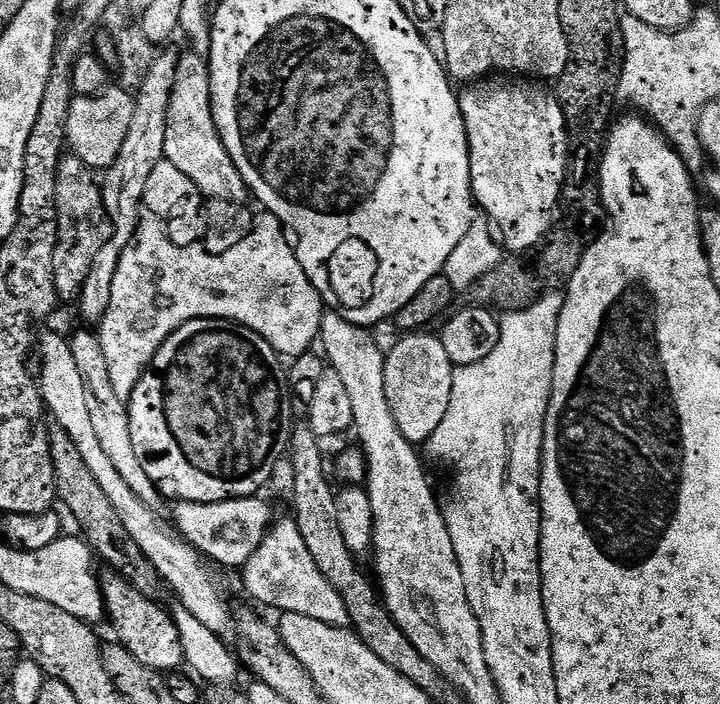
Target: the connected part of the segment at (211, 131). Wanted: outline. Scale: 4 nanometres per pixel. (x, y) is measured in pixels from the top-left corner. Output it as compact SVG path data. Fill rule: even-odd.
M192 50L185 51L178 62L174 90L166 110L166 146L164 159L169 160L194 186L200 195L210 200L233 200L239 204L249 199L250 193L238 166L230 158L212 113L210 94L210 70L208 61Z

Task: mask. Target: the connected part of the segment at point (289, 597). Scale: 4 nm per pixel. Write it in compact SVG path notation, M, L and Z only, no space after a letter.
M277 519L263 542L250 554L250 558L242 569L244 588L260 604L268 608L277 608L277 613L297 612L306 618L314 618L318 622L326 622L335 628L348 628L348 610L346 602L326 582L322 570L314 563L310 550L306 550L306 542L302 534L298 534L295 519Z

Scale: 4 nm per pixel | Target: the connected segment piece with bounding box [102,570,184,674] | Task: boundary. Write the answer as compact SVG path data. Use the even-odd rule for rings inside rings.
M115 571L105 572L102 576L104 607L107 619L112 619L112 624L116 627L115 639L126 650L130 650L130 654L134 654L138 662L143 662L154 670L168 674L171 673L171 668L181 667L184 664L182 642L178 638L178 626L171 611L167 607L159 608L153 597L144 596Z

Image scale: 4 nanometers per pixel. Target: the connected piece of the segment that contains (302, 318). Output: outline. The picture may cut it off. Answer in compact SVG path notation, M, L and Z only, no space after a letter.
M142 202L139 204L134 217L137 223L135 233L122 252L115 271L111 292L116 292L116 296L110 294L110 306L98 326L102 354L106 354L106 362L110 366L110 386L114 386L118 398L125 402L131 398L158 349L177 328L191 320L231 320L233 324L254 330L266 338L273 350L284 358L305 355L311 349L308 347L317 343L326 305L316 293L310 278L306 278L284 225L275 216L264 214L261 217L253 223L251 234L231 252L213 253L202 242L178 246L169 220L150 206Z

